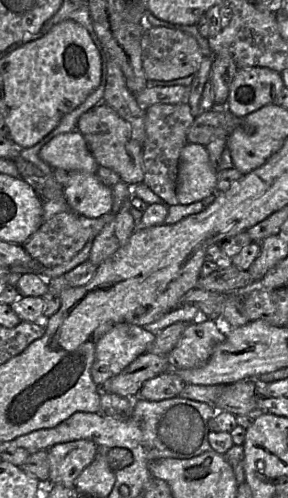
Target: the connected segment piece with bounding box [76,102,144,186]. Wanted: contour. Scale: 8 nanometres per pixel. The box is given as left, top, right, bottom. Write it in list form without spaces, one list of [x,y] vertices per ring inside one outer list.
[[[102,102],[83,113],[78,119],[76,130],[83,136],[99,166],[113,170],[129,186],[143,182],[142,146],[132,137],[129,124],[112,107]]]

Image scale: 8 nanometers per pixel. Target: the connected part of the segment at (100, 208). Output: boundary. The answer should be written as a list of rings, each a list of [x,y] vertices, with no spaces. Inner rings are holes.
[[[79,171],[69,173],[69,181],[63,191],[69,208],[87,218],[99,218],[112,210],[113,190],[103,184],[96,174]]]

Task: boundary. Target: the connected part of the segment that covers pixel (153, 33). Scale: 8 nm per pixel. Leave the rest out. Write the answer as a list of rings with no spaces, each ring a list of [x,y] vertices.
[[[152,27],[144,31],[141,39],[142,68],[147,80],[170,81],[198,72],[203,55],[194,37],[166,27]]]

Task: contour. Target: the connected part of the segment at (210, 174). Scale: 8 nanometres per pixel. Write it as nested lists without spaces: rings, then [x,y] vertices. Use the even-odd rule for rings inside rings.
[[[188,143],[178,166],[176,195],[181,205],[202,201],[216,194],[217,173],[211,166],[206,147]]]

